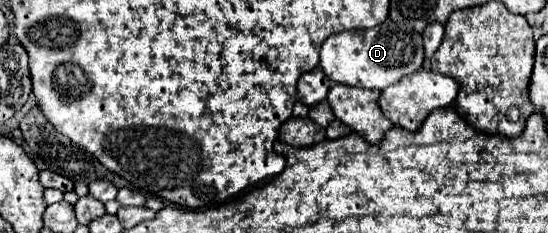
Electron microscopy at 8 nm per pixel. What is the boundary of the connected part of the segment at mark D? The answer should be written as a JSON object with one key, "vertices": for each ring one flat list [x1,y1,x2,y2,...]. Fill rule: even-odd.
{"vertices":[[384,21,372,29,334,33,322,43,320,67,334,81,350,87,384,91,388,85,398,83,402,77,422,69,424,45,422,35,404,23]]}

